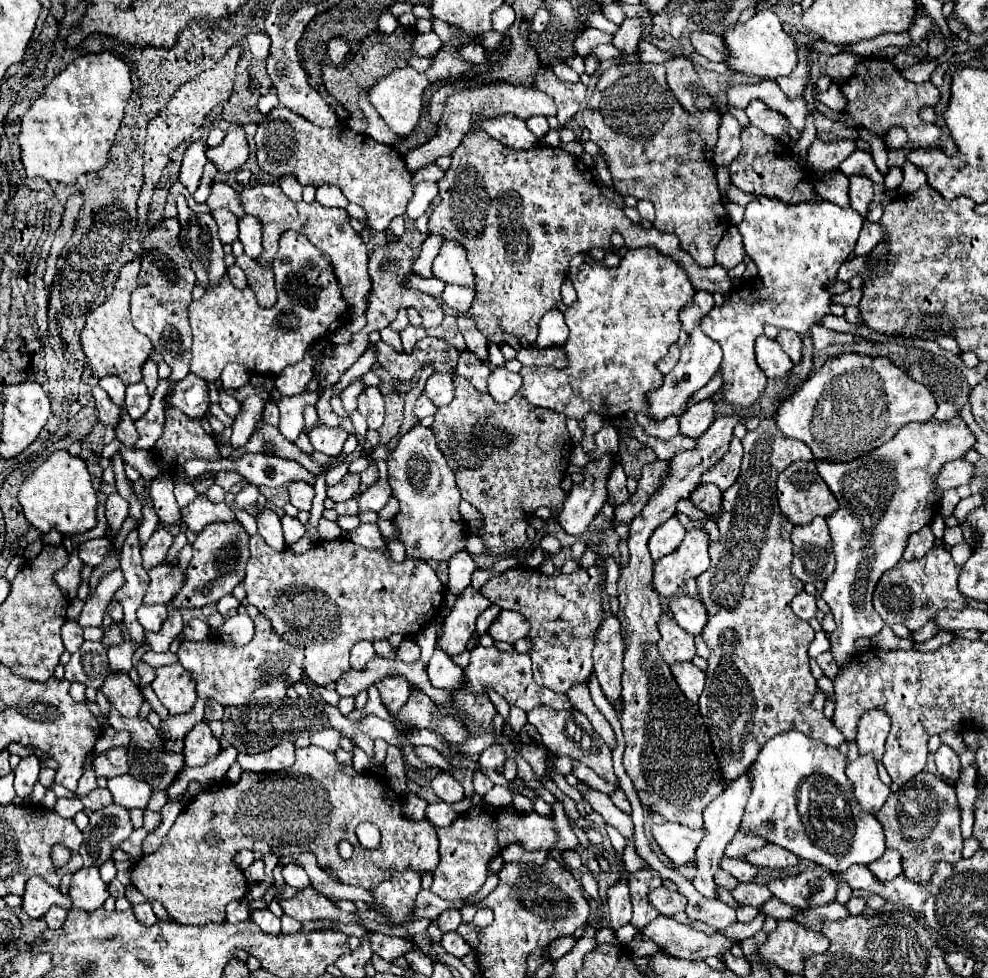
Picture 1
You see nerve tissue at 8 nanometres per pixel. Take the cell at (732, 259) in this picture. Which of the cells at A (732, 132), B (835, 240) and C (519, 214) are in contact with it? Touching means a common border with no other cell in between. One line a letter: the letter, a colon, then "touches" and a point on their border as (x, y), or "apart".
A: apart
B: touches (742, 239)
C: touches (721, 266)

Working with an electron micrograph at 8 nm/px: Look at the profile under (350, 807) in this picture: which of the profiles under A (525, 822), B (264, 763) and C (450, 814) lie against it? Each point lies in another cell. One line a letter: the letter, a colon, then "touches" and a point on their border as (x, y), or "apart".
A: touches (438, 849)
B: touches (273, 771)
C: touches (431, 822)

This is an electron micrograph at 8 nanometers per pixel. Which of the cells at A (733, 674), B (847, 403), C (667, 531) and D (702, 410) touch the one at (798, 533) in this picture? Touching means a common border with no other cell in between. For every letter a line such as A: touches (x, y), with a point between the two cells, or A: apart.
A: touches (792, 558)
B: apart
C: apart
D: apart

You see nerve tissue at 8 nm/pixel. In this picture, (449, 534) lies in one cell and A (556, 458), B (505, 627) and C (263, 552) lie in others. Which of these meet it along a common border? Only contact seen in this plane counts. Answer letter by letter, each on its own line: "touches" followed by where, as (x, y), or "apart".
A: touches (447, 462)
B: apart
C: touches (415, 558)

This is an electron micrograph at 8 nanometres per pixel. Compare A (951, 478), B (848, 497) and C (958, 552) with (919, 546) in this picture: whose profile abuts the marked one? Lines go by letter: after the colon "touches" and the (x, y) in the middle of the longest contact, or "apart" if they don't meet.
A: apart
B: touches (909, 536)
C: apart

